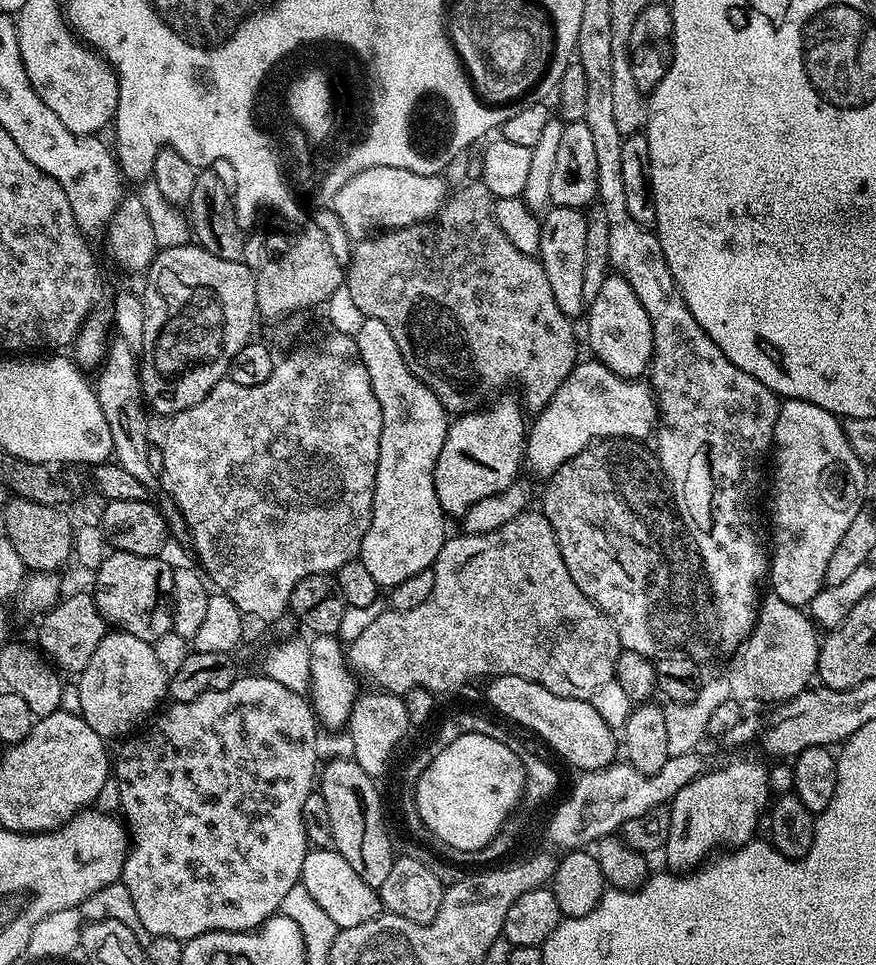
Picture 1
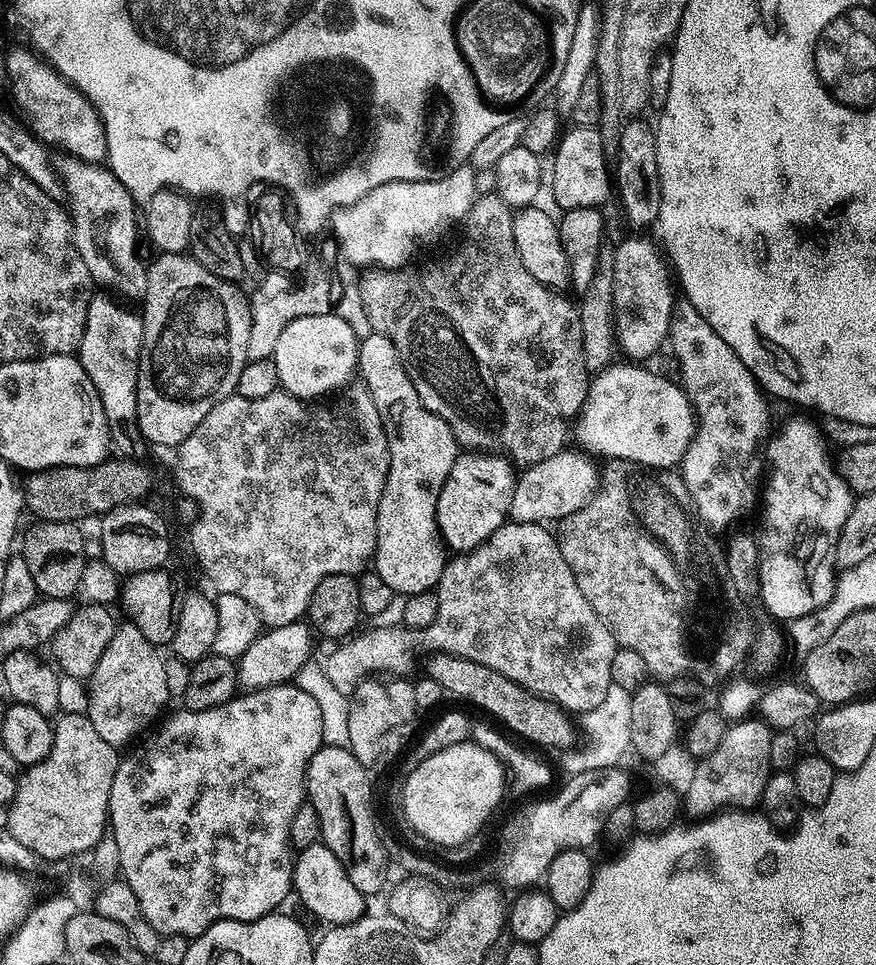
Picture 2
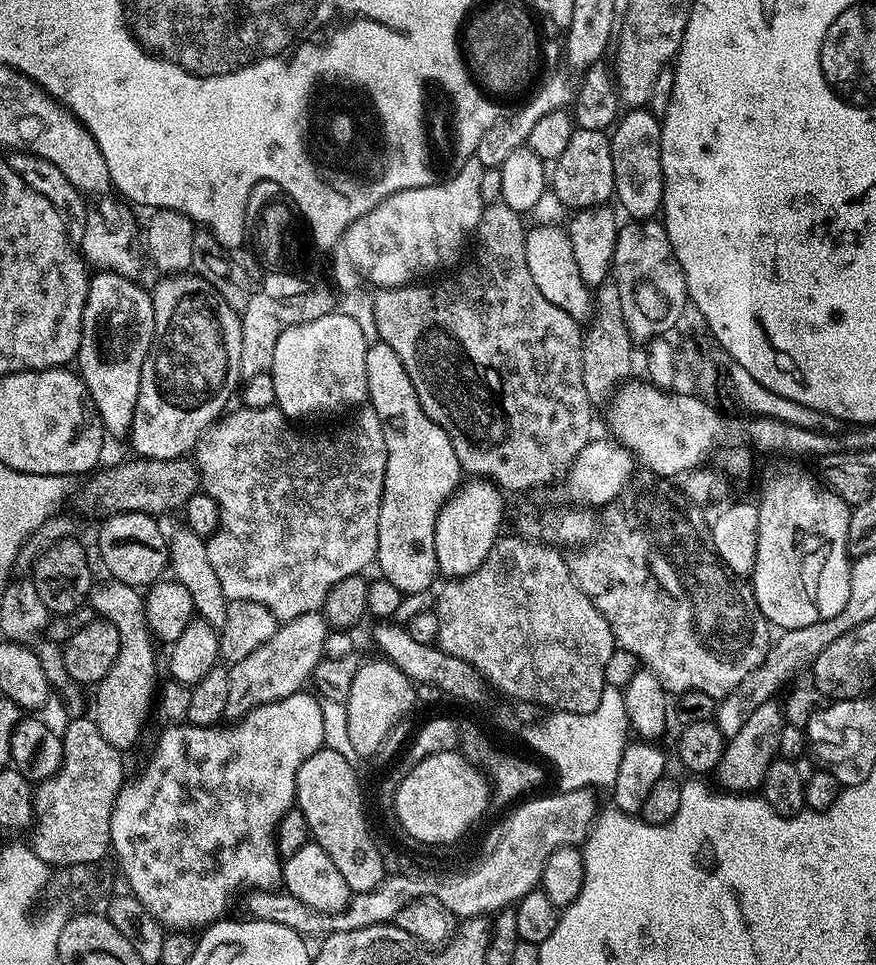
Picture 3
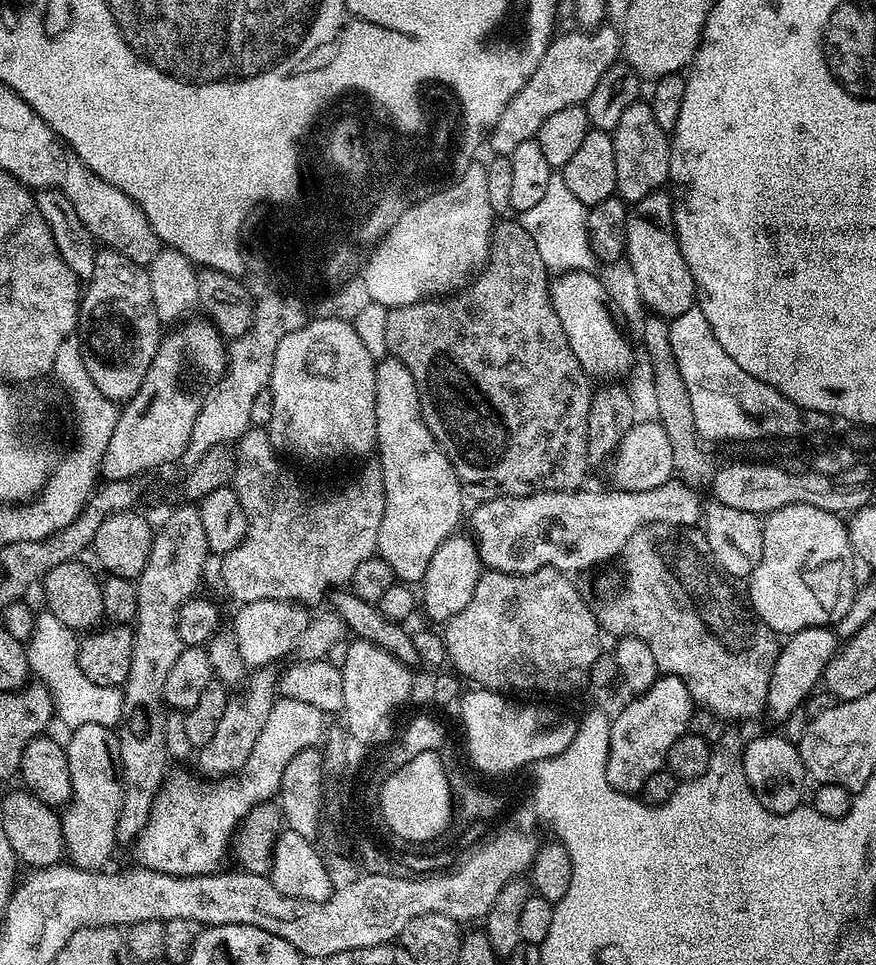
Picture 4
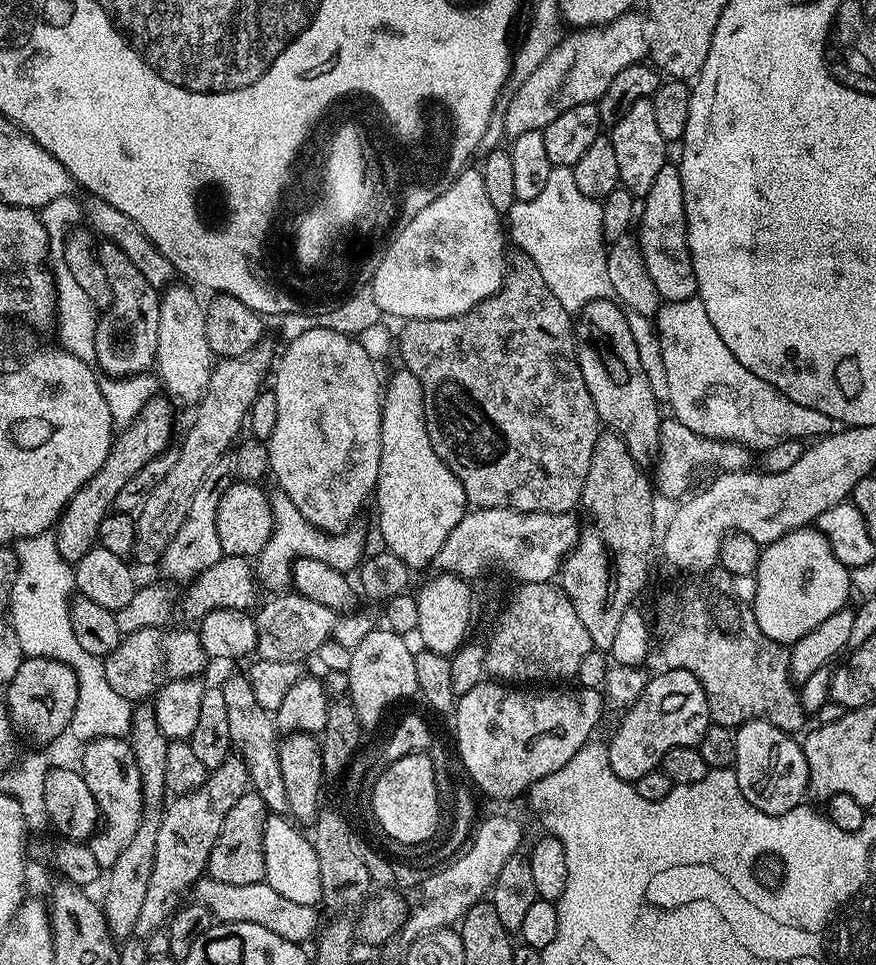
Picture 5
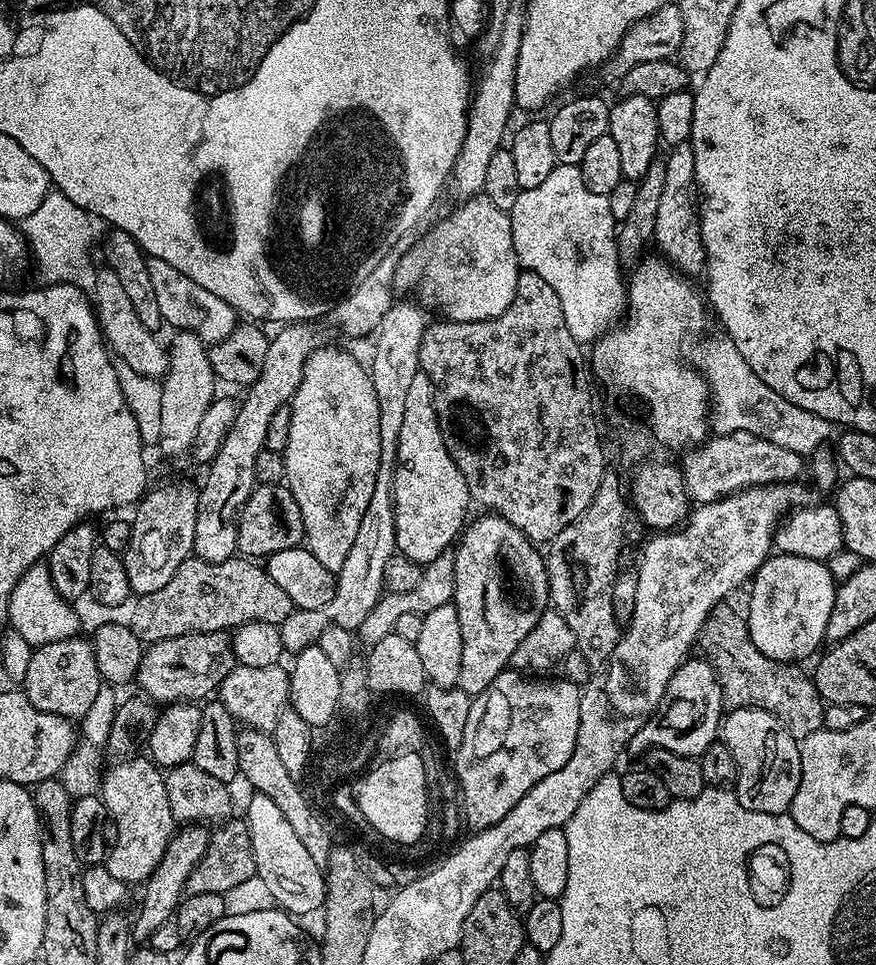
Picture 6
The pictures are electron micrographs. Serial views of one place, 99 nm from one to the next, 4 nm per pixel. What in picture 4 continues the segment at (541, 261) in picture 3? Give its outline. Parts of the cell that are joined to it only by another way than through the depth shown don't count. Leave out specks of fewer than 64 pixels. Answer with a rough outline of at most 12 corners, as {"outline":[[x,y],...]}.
{"outline":[[591,271],[549,285],[567,344],[589,377],[632,366],[618,308]]}

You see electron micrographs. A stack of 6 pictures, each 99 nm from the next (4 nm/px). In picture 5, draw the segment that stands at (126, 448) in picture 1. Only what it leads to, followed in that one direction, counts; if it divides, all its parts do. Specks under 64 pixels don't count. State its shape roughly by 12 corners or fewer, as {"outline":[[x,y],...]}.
{"outline":[[99,245],[112,301],[92,350],[105,377],[156,363],[161,293]]}

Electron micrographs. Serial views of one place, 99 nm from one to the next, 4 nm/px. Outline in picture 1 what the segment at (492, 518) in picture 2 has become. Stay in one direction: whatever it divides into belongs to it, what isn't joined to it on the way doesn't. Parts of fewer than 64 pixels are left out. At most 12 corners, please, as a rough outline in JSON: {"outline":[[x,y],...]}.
{"outline":[[525,409],[457,415],[434,466],[449,517],[522,472]]}

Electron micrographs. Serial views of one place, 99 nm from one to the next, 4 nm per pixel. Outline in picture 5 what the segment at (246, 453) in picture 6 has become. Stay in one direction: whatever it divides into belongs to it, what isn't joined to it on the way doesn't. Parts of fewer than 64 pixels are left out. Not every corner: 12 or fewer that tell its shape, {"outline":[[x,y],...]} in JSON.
{"outline":[[211,468],[158,561],[192,582],[224,556],[218,502],[230,476]]}

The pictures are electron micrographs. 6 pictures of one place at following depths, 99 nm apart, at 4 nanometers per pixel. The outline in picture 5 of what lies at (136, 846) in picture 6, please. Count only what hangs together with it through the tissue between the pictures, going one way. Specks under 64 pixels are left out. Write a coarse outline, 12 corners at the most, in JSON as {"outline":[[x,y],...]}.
{"outline":[[87,741],[82,775],[103,820],[90,847],[114,866],[143,812],[131,743]]}

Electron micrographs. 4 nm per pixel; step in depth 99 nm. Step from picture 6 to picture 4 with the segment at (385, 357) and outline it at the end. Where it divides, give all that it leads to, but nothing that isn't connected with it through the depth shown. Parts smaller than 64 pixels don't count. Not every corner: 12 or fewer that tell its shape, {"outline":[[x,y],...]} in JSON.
{"outline":[[291,600],[237,607],[230,621],[249,669],[297,651],[310,619]]}

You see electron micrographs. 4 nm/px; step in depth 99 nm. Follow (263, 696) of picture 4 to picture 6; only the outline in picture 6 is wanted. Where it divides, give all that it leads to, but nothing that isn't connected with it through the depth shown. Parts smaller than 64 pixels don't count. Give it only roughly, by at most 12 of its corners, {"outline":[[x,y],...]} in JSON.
{"outline":[[200,822],[177,827],[147,873],[137,941],[175,917],[186,878],[206,854]]}

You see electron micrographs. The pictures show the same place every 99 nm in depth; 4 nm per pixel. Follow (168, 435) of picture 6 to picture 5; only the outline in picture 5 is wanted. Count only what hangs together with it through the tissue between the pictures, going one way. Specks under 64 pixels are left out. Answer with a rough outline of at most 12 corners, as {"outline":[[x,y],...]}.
{"outline":[[189,283],[161,293],[155,371],[195,406],[214,367]]}

